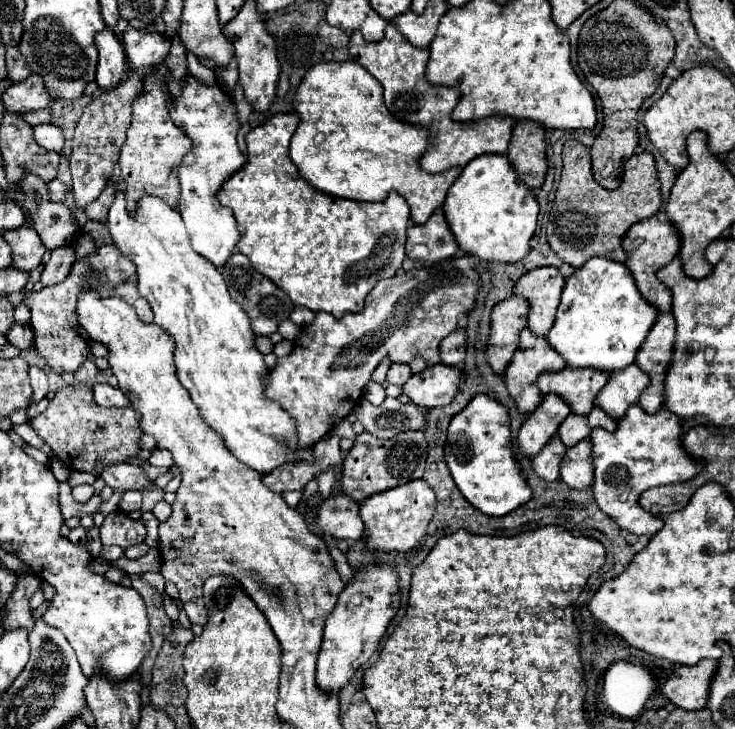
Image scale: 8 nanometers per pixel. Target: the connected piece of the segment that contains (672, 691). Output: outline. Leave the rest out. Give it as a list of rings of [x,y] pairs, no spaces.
[[[703,659],[691,667],[677,667],[675,673],[665,681],[663,693],[681,709],[695,711],[703,709],[709,699],[709,685],[719,667],[715,659]]]

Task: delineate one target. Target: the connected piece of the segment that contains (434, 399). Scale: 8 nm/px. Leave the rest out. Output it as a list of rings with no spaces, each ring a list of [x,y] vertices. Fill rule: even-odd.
[[[439,363],[435,367],[425,369],[419,375],[411,375],[409,381],[405,383],[403,393],[415,405],[433,409],[433,407],[449,405],[459,393],[463,381],[465,381],[463,369]]]

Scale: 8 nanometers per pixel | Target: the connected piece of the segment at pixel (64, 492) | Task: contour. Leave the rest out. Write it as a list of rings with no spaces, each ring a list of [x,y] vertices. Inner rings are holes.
[[[67,481],[61,483],[61,513],[65,519],[69,519],[73,515],[81,515],[81,507],[75,503],[75,499],[71,495],[71,487]]]

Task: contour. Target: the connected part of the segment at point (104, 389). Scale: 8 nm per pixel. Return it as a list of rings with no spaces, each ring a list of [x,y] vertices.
[[[109,383],[93,385],[93,393],[95,393],[95,403],[101,407],[131,407],[127,395],[121,389],[111,387]]]

